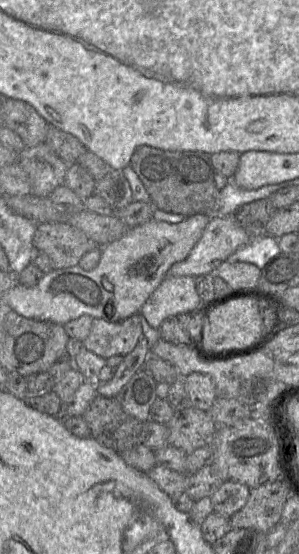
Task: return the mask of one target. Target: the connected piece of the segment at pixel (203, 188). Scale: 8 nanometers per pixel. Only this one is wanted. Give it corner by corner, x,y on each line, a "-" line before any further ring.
151,146
135,149
129,165
144,184
156,209
192,216
214,215
218,210
221,189
228,178
219,178
211,154
200,151
170,151

